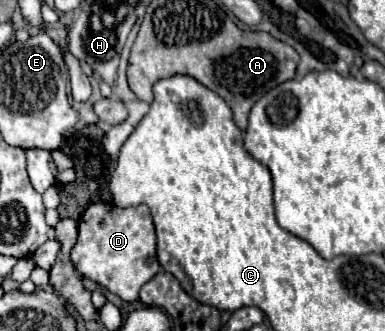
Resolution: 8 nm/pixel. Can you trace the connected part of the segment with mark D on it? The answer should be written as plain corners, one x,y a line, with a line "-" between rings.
96,202
88,206
78,224
78,242
72,248
74,266
90,280
126,302
138,300
140,288
160,272
156,260
156,232
148,206
118,208

